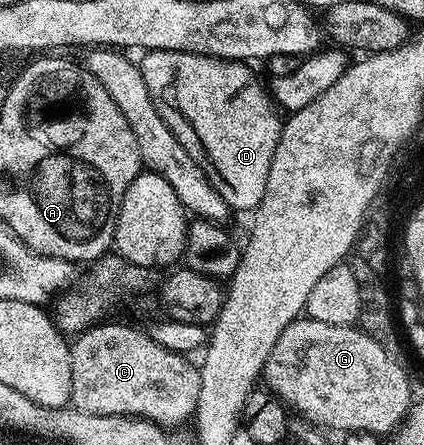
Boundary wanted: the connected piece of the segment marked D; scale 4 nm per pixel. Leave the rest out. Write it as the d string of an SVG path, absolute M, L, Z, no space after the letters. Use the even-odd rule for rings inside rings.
M150 50L139 59L138 65L150 88L150 96L170 132L190 152L190 156L208 177L208 183L218 192L225 207L255 211L266 192L266 180L270 180L270 164L274 160L274 148L280 139L282 118L269 91L254 78L247 65L233 61L224 63L204 54L190 54L186 50Z

